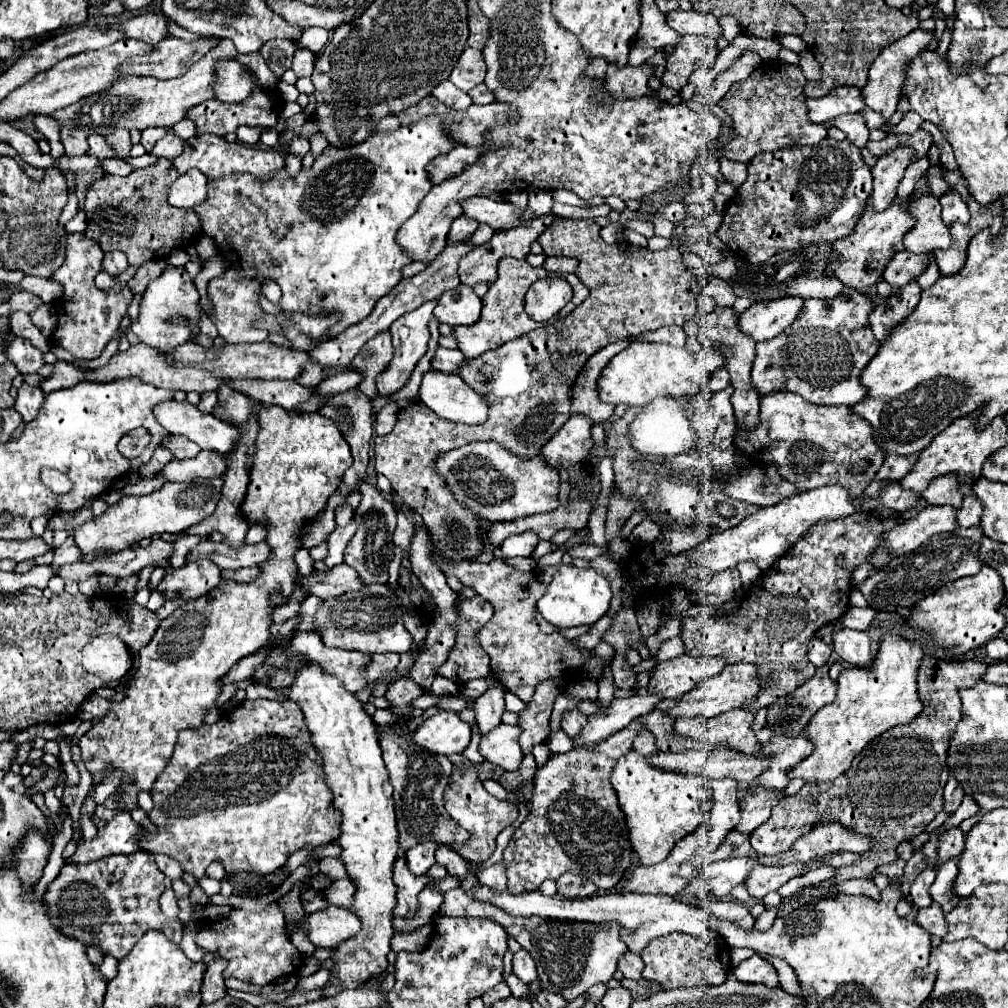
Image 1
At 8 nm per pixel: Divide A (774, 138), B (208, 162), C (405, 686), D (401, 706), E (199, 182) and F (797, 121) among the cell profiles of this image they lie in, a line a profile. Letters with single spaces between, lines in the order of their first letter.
A F
B
C D
E

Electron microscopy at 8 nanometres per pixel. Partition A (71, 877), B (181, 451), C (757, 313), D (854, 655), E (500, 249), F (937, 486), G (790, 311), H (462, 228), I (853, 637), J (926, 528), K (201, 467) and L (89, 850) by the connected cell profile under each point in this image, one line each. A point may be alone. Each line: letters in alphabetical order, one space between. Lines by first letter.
A
B
C G
D I
E
F
H
J
K
L

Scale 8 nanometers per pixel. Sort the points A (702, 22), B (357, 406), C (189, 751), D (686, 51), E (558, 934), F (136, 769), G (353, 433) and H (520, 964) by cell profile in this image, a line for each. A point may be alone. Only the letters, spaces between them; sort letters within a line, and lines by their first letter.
A
B G
C
D
E
F
H

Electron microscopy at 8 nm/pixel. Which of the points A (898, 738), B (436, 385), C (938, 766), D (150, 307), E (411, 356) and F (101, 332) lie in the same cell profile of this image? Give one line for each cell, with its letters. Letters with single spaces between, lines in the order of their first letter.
A C
B
D
E
F

